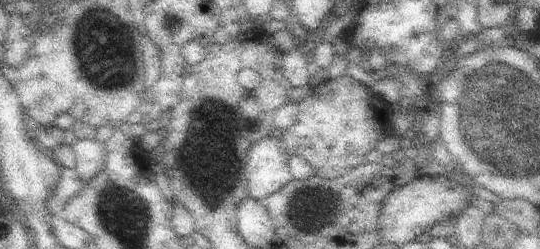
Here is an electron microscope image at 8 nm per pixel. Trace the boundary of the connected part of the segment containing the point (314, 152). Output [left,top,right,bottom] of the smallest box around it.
[278,75,392,181]

